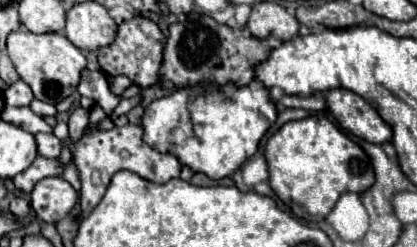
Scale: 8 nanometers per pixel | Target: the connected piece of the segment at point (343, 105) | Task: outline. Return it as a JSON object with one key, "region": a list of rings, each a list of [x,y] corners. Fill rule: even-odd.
{"region":[[[338,88],[338,90],[328,90],[324,98],[328,110],[334,114],[340,126],[350,130],[354,136],[374,144],[382,144],[392,138],[392,128],[358,94],[346,88]]]}

